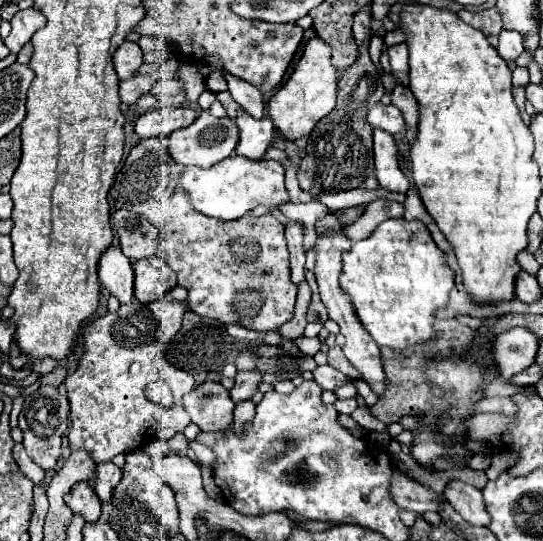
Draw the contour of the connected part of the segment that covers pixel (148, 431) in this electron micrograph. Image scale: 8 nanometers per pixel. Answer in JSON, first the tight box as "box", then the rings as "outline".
{"box":[64,294,195,463],"outline":[[[164,294],[162,299],[142,305],[138,301],[130,305],[120,305],[118,313],[108,313],[106,317],[100,317],[92,321],[88,327],[84,327],[84,355],[80,359],[78,369],[66,377],[64,385],[68,391],[68,401],[70,401],[70,433],[68,441],[72,451],[76,449],[86,449],[96,463],[106,463],[118,453],[130,453],[136,449],[146,447],[156,439],[156,432],[164,427],[172,427],[176,431],[184,431],[184,427],[190,423],[190,417],[186,415],[180,397],[174,398],[174,405],[170,409],[161,409],[161,406],[150,401],[144,395],[144,389],[148,383],[152,383],[158,376],[174,377],[173,380],[187,380],[191,388],[195,386],[195,380],[190,373],[175,368],[165,357],[167,346],[172,341],[172,337],[180,329],[182,313],[188,309],[186,303],[170,299],[170,295]]]}

